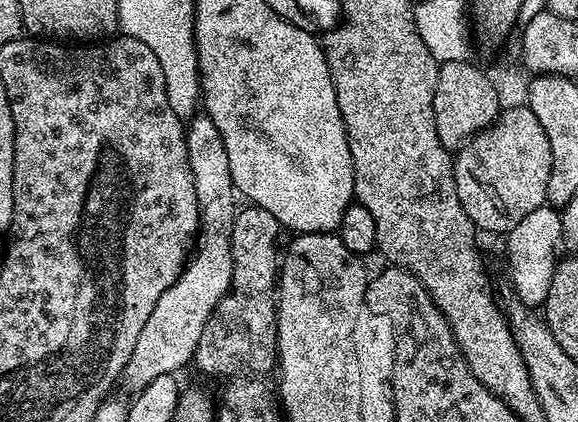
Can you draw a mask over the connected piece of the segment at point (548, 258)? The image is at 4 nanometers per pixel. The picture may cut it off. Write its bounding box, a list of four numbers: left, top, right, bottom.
[504,205,562,308]

